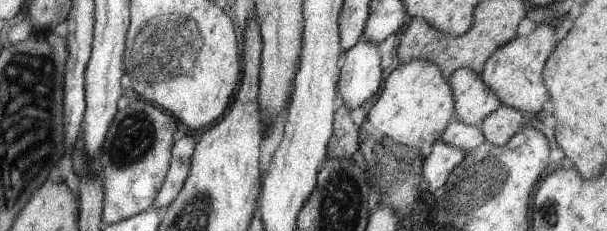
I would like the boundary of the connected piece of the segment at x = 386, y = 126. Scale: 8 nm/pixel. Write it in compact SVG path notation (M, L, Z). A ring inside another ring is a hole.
M413 60L408 64L397 66L387 77L387 80L383 83L379 99L372 107L368 108L369 113L366 116L366 121L369 122L369 127L377 134L387 136L398 144L427 151L431 149L434 141L440 139L445 128L454 118L454 103L451 86L442 74L440 67L425 60Z

